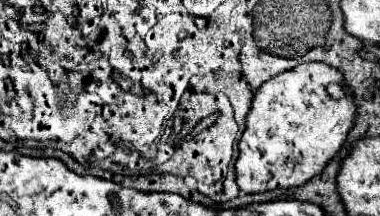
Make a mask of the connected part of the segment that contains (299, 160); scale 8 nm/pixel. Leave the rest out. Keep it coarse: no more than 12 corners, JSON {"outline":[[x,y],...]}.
{"outline":[[307,62],[255,92],[235,162],[243,192],[301,186],[357,116]]}

